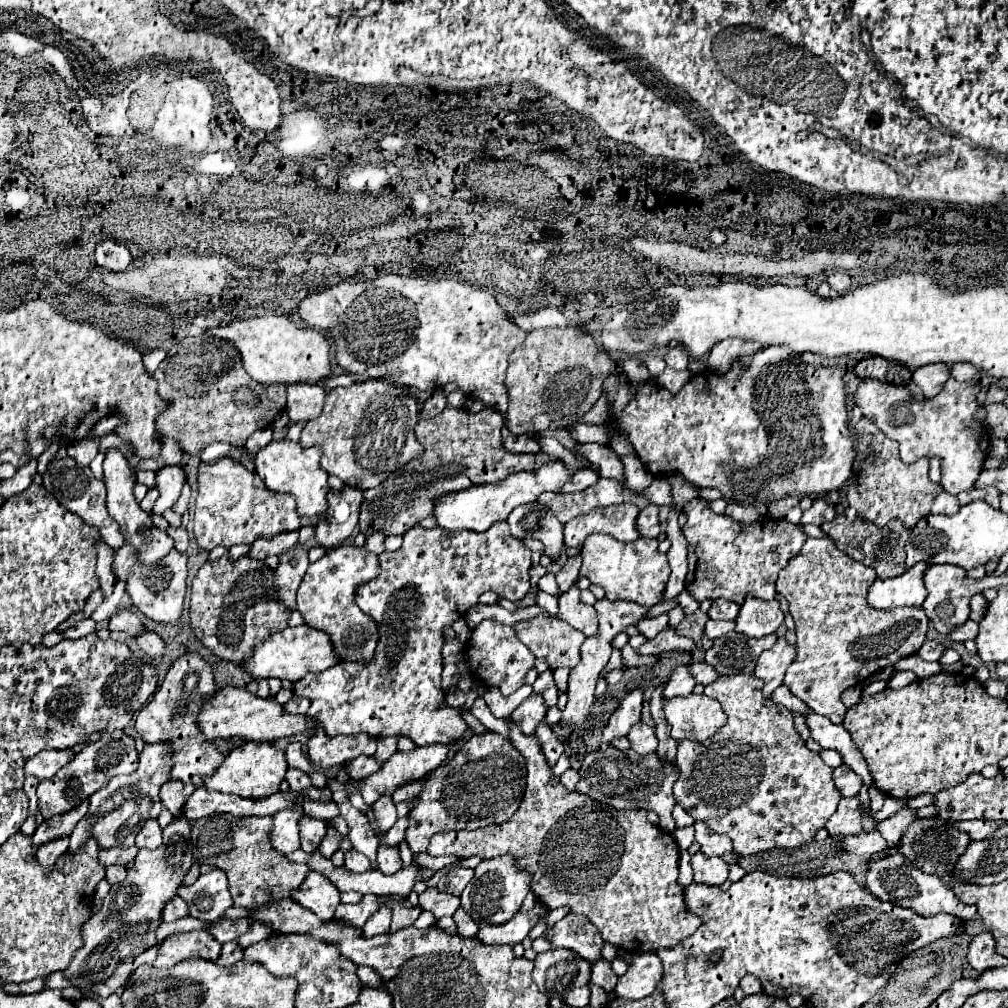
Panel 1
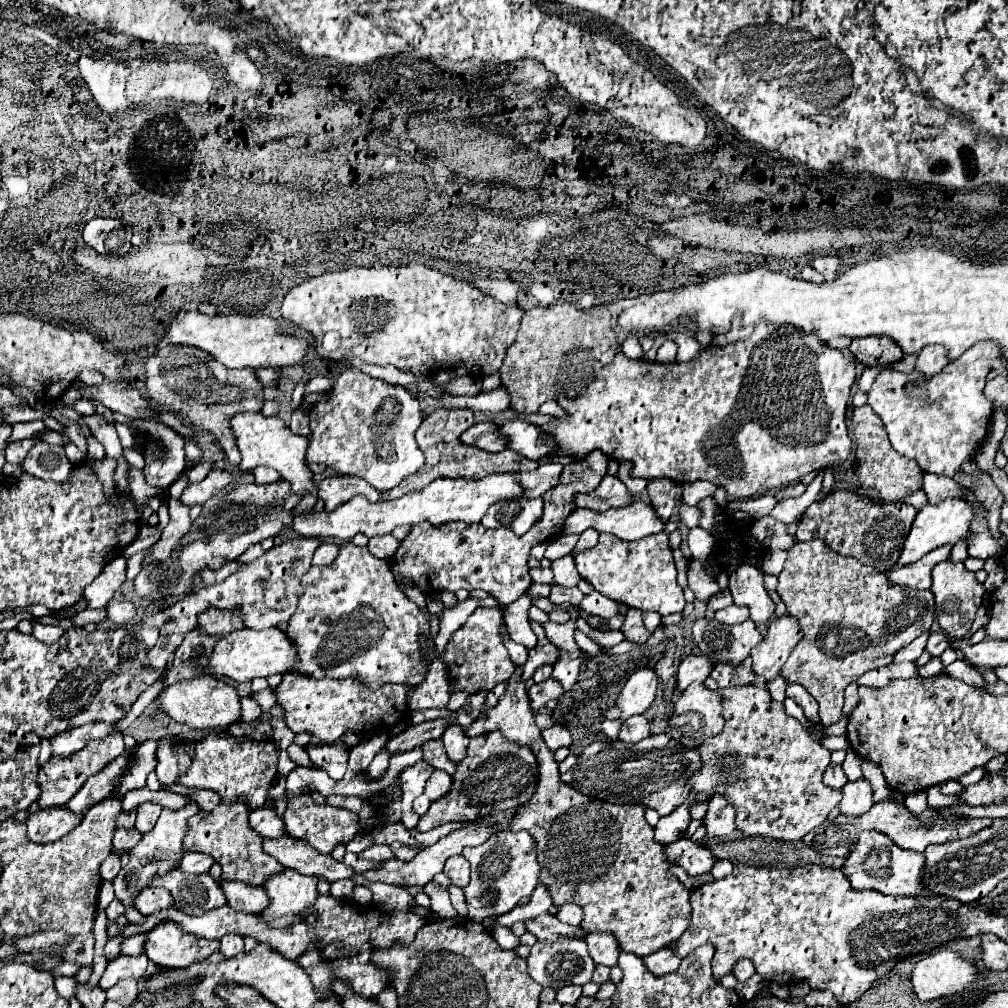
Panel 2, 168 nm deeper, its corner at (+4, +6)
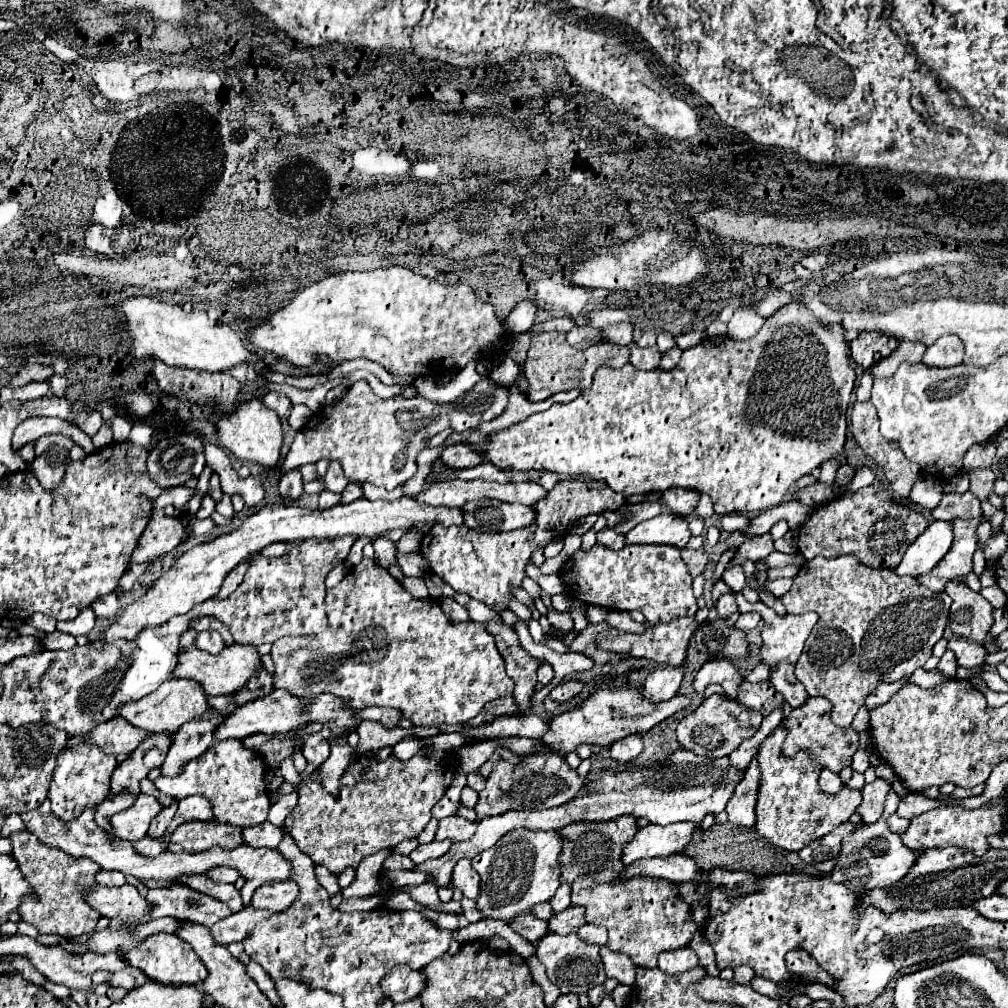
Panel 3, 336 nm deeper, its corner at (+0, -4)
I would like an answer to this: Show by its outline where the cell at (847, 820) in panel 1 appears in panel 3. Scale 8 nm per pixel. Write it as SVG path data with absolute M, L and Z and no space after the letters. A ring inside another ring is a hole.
M877 778L875 782L865 784L861 788L863 802L857 808L857 814L861 816L863 822L873 824L873 822L877 822L881 818L883 804L885 804L885 794L889 792L889 788L891 788L891 784L885 782L885 780L881 780L881 778Z

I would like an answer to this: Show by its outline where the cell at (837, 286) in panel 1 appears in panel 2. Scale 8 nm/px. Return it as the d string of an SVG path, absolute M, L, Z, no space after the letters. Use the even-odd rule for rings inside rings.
M827 254L827 256L811 256L809 258L809 264L821 272L821 274L827 274L827 276L833 276L837 270L839 270L839 258L835 254Z

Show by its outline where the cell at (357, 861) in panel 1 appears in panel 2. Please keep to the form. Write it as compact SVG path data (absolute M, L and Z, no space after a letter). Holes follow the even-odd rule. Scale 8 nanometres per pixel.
M373 844L373 846L369 846L365 852L361 852L361 856L363 856L365 860L381 862L381 860L389 860L389 858L393 858L395 852L391 850L391 846L377 846L377 844Z

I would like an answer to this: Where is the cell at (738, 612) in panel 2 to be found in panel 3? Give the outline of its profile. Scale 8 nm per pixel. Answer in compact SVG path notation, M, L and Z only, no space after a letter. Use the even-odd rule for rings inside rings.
M747 612L747 614L739 614L739 618L737 618L737 622L735 622L735 626L733 628L737 628L737 630L753 630L757 624L759 624L759 620L761 620L761 616L759 614L755 614L755 612Z

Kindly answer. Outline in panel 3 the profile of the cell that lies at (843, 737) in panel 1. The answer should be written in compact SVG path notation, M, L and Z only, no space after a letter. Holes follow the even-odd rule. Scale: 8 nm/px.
M789 662L779 664L779 666L771 672L769 680L771 680L771 684L775 686L775 690L783 694L783 698L785 698L787 704L791 704L793 708L799 708L799 706L803 706L803 704L807 702L809 696L807 696L803 684L795 678L793 668L795 668L795 666L789 664Z

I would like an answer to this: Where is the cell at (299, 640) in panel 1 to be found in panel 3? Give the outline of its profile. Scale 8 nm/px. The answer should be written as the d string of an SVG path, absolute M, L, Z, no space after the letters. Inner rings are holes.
M233 644L233 646L227 646L221 654L213 656L213 654L207 654L195 646L189 646L183 654L179 654L179 664L173 672L173 676L177 678L191 678L195 682L199 682L207 694L211 696L217 696L217 694L235 694L237 690L241 690L251 676L259 674L261 670L261 656L257 652L257 646L251 646L251 644L245 644L245 646L239 646L239 644Z

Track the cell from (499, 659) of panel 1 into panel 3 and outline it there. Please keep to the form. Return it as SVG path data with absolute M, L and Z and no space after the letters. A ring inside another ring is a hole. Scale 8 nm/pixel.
M363 558L357 566L349 568L349 572L345 574L345 578L335 586L329 588L325 594L325 604L327 604L327 616L329 616L329 628L321 634L315 636L287 636L287 638L279 638L273 644L271 650L271 658L275 662L275 688L285 688L291 694L301 694L301 698L315 698L321 692L329 692L341 698L347 698L351 702L351 706L355 706L355 710L361 708L369 708L369 706L389 706L389 708L397 708L403 712L405 718L409 718L415 726L433 726L433 724L461 724L469 718L473 718L475 714L479 714L479 710L497 698L503 698L507 694L513 694L515 682L505 674L505 666L503 666L503 658L495 646L495 638L491 632L487 632L483 622L461 622L455 624L451 622L445 612L439 606L439 600L415 600L411 598L411 594L407 594L401 584L389 574L389 570L381 568L373 558Z

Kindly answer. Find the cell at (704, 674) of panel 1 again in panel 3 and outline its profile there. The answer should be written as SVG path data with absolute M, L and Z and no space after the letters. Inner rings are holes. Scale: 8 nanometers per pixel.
M743 680L739 684L737 702L741 706L747 706L747 708L767 716L771 710L775 710L783 702L783 696L777 694L777 690L771 686L769 680L763 680L763 682L757 682L757 684Z

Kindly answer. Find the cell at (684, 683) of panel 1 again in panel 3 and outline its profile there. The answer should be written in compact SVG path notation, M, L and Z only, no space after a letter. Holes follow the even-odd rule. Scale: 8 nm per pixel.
M711 660L711 662L705 662L701 666L701 670L695 674L693 688L695 688L697 694L703 696L705 688L709 684L721 684L725 694L729 698L735 698L739 680L741 680L741 674L729 660Z

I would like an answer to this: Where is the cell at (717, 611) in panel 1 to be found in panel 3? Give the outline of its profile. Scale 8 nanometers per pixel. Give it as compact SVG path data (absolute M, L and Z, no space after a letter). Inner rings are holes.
M723 594L715 606L717 616L719 618L729 618L733 612L737 612L737 602L733 598L733 594Z

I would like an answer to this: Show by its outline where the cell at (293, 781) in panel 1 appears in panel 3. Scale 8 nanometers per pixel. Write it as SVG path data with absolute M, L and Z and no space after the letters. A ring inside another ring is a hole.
M291 792L291 794L281 796L275 804L271 804L271 810L269 810L267 820L269 820L271 824L275 824L275 826L281 828L281 826L283 826L283 820L287 818L287 814L295 808L297 800L299 800L299 794L297 794L297 792Z

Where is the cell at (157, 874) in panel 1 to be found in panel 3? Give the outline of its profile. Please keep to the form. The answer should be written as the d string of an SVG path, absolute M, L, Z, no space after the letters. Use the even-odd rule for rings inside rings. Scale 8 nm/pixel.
M185 798L185 800L179 800L177 814L173 816L167 832L163 834L161 844L167 848L169 838L171 838L171 832L173 832L179 824L189 822L189 820L195 820L195 818L201 821L213 820L212 805L207 802L207 798Z

